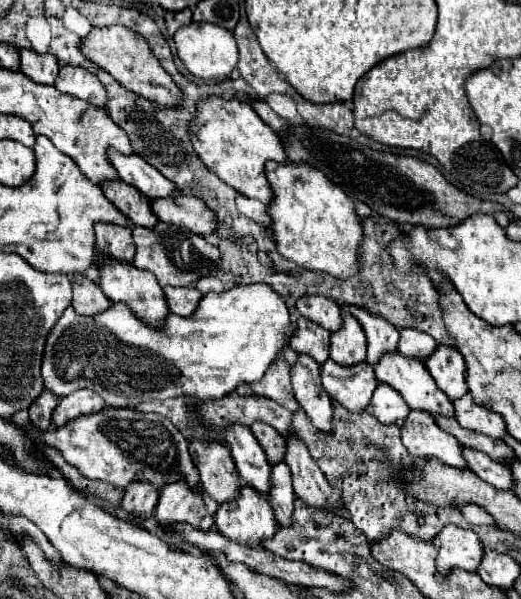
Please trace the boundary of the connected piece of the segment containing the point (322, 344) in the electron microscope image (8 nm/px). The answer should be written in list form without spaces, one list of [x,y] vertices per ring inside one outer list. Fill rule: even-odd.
[[[300,317],[296,323],[296,331],[290,337],[288,345],[296,353],[306,353],[310,355],[316,363],[324,363],[330,357],[330,331],[322,329],[316,323],[310,323],[308,319]]]

